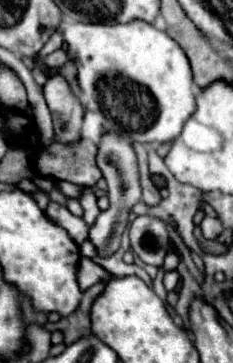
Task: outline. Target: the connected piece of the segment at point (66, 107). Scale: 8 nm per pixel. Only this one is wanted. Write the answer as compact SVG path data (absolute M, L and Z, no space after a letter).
M50 75L44 85L44 99L54 117L56 139L62 145L80 141L82 133L82 107L80 101L72 95L66 79L62 75Z

